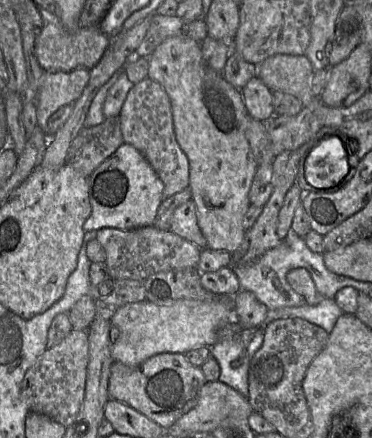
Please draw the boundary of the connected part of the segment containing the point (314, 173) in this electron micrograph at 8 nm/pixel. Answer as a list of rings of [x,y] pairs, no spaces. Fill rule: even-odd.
[[[337,135],[325,137],[304,156],[305,179],[314,188],[327,189],[336,186],[350,171],[346,145]]]

